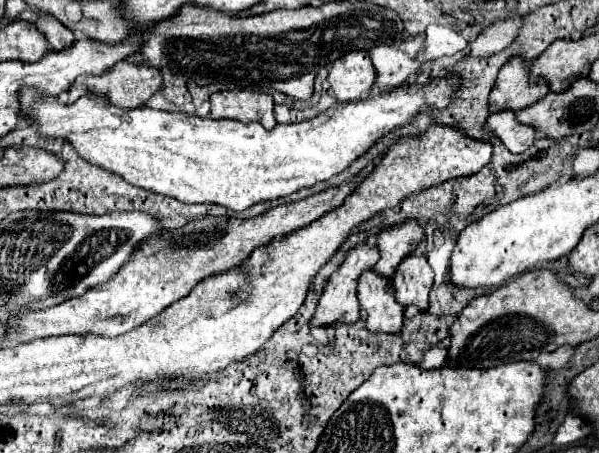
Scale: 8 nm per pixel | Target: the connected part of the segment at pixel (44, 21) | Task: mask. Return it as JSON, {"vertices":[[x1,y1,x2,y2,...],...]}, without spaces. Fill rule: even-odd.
{"vertices":[[39,16,37,18,37,30,41,30,45,34,45,38,49,40,49,44,53,46,53,50,63,50,69,46,69,42,75,40,73,32,67,30,61,22,57,22,53,16]]}

